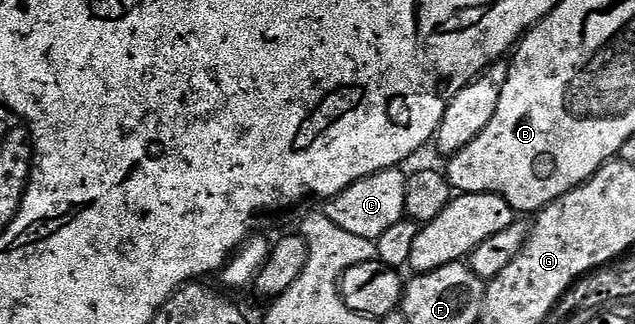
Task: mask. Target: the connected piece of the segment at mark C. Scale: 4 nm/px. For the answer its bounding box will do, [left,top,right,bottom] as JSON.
[322,169,407,242]

